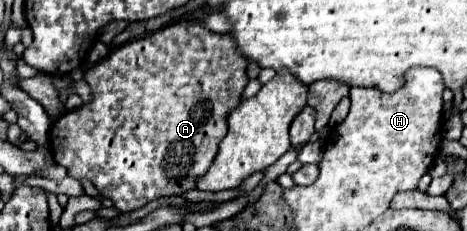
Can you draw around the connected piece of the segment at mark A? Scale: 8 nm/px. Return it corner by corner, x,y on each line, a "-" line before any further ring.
194,19
178,21
114,49
84,75
92,89
92,103
64,113
50,127
54,163
66,167
68,175
78,181
92,181
122,213
140,209
154,199
194,189
196,179
208,171
218,153
218,143
228,129
230,111
242,101
242,91
250,81
246,65
248,59
236,51
236,41
230,35
212,33
202,21

